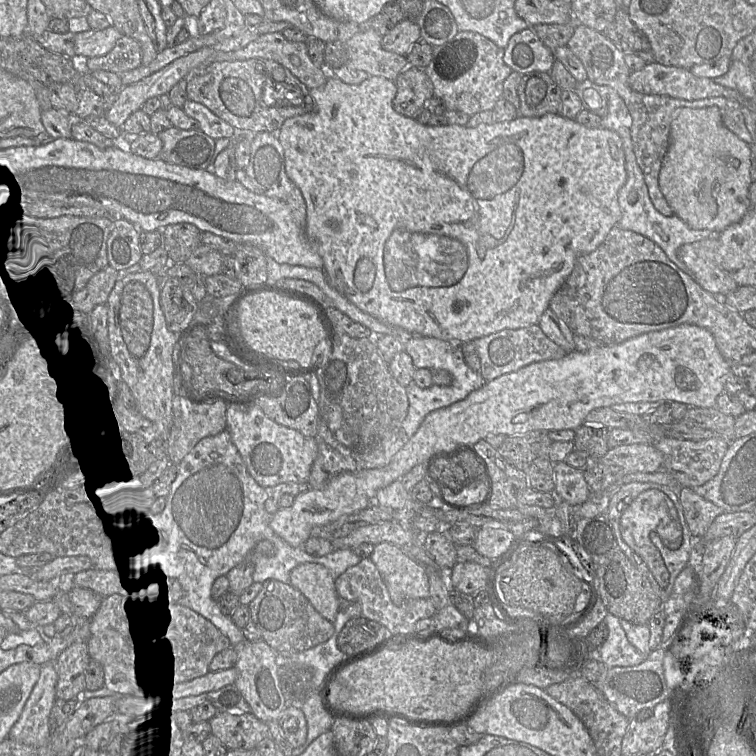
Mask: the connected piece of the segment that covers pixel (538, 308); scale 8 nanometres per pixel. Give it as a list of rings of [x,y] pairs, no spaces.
[[[330,74],[325,85],[309,92],[315,101],[314,111],[285,120],[276,133],[284,150],[286,174],[300,189],[306,204],[305,234],[323,260],[322,269],[330,285],[383,323],[451,343],[467,343],[504,329],[537,325],[577,258],[594,251],[622,217],[618,194],[627,180],[627,172],[622,140],[613,130],[588,128],[560,113],[541,117],[519,115],[511,121],[473,128],[456,124],[423,125],[394,110],[395,81],[381,76],[369,76],[361,84],[350,85]]]

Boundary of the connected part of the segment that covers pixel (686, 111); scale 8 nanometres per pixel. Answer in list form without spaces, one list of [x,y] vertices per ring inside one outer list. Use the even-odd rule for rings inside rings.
[[[679,108],[672,114],[670,144],[659,173],[659,186],[675,215],[690,228],[719,234],[739,222],[752,207],[749,199],[749,188],[754,182],[751,165],[750,145],[723,124],[719,108]]]

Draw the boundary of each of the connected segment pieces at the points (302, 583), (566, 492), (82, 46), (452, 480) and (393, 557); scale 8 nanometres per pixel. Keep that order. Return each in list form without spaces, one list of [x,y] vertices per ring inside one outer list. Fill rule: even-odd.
[[[318,563],[297,565],[290,573],[290,581],[311,605],[327,620],[334,622],[339,610],[339,595],[335,579],[329,570]]]
[[[564,462],[554,463],[554,493],[558,500],[572,506],[579,506],[591,497],[591,491],[585,481],[583,469],[573,468]]]
[[[114,26],[74,34],[75,57],[87,59],[108,54],[123,35]]]
[[[467,450],[449,458],[437,458],[428,466],[428,477],[437,482],[440,489],[448,488],[457,494],[474,479],[484,474],[483,463]]]
[[[382,542],[374,546],[369,558],[378,569],[394,604],[430,598],[427,569],[410,558],[402,547]]]

